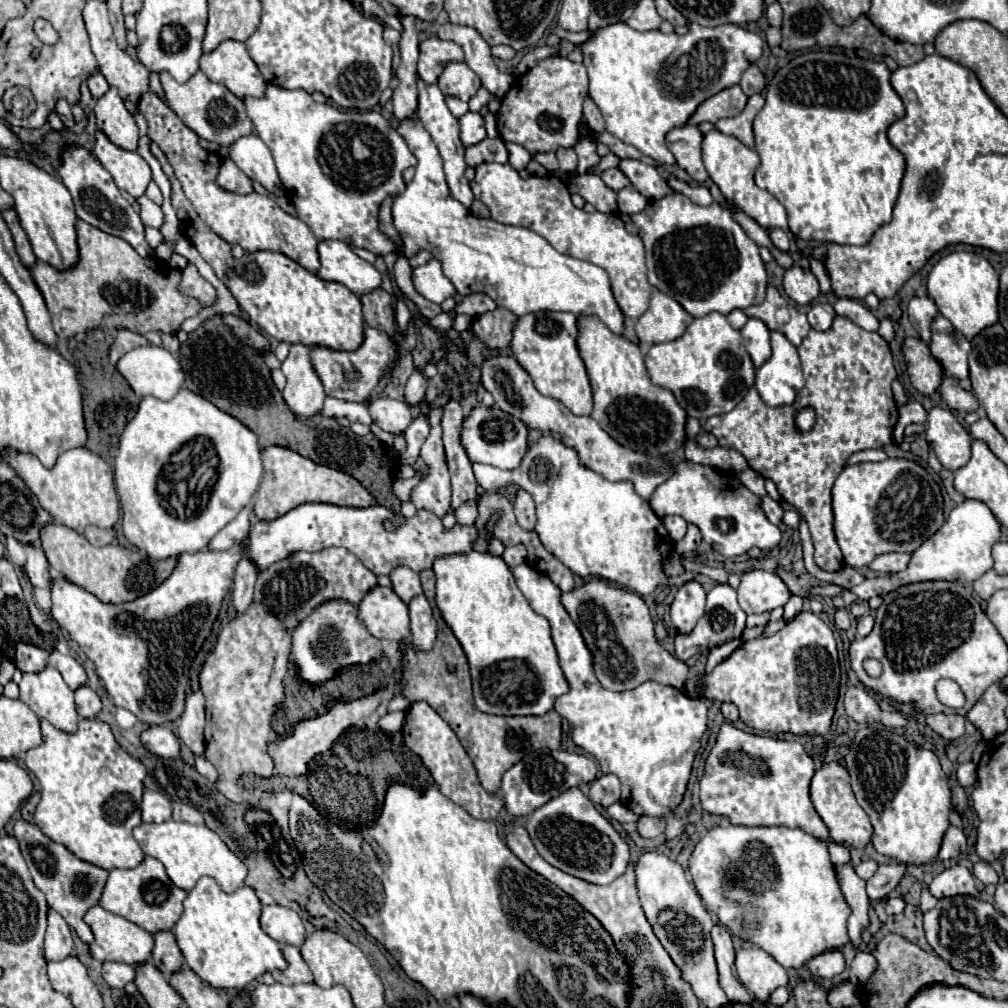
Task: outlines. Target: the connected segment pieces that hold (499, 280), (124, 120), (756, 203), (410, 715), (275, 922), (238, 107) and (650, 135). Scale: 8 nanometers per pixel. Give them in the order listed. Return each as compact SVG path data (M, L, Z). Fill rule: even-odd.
M411 118L401 120L397 132L405 138L409 150L417 158L413 182L407 184L405 192L393 200L393 224L403 238L403 244L405 244L403 252L407 258L417 254L421 248L429 248L443 262L443 274L453 282L453 286L459 294L469 296L473 292L483 292L483 294L491 296L497 302L497 306L511 310L515 316L523 316L523 314L539 312L539 310L563 310L563 312L573 312L575 316L593 314L593 316L599 316L601 322L613 334L623 336L625 316L611 294L609 276L603 268L599 268L591 262L577 260L573 256L559 254L543 236L535 234L529 228L505 226L505 224L495 222L493 218L473 216L461 202L457 202L449 196L441 156L437 152L437 146L433 144L429 132L423 128L421 120L411 120Z
M111 88L105 96L97 100L95 106L97 128L119 148L137 150L139 128L135 118L127 112L117 88Z
M715 128L705 134L701 148L703 148L703 162L707 168L707 174L719 186L721 194L727 200L731 200L735 206L739 206L739 210L743 210L747 216L751 216L765 230L771 230L771 228L789 230L785 208L779 204L777 198L773 198L767 190L761 190L753 182L753 174L759 166L759 156L755 150L747 148L735 136L727 136Z
M419 700L409 706L405 726L403 726L403 740L405 740L405 746L421 758L423 766L429 770L433 780L439 784L443 796L447 796L451 802L459 804L473 818L479 818L479 820L495 820L497 818L499 810L503 808L503 798L497 794L487 794L481 788L481 784L477 780L477 772L471 764L471 758L463 750L455 732L427 702Z
M279 904L261 908L261 928L279 944L301 946L305 940L305 928L297 912Z
M201 70L193 74L185 84L179 84L171 74L159 72L161 86L167 96L169 108L183 120L185 126L189 126L199 138L205 138L209 142L215 142L219 146L235 144L241 136L253 134L253 122L249 120L245 112L243 100L233 96L225 86L211 82Z
M611 24L607 28L597 30L589 42L581 44L585 67L589 79L589 94L593 102L599 106L605 118L605 130L623 140L625 144L635 146L645 156L653 158L655 164L675 164L673 154L665 144L665 134L673 128L685 126L689 116L717 92L739 84L741 74L749 64L761 58L763 40L741 26L723 24L715 28L703 28L699 24L689 24L689 30L683 36L663 34L661 30L639 32L629 28L627 24ZM697 50L699 50L699 86L697 86Z

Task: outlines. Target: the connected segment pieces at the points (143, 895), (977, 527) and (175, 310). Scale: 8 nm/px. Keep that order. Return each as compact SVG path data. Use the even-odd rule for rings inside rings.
M145 856L137 868L131 868L131 870L117 870L115 868L109 872L99 906L103 906L105 910L119 914L119 916L131 920L133 924L145 928L147 932L155 934L155 932L173 928L173 924L183 914L185 896L187 896L187 892L177 888L169 880L169 876L165 874L165 866L159 860Z
M965 500L959 506L955 506L951 510L949 518L945 520L945 524L911 554L911 560L909 560L905 572L867 578L851 590L861 600L869 600L873 596L883 596L887 592L893 592L901 584L913 584L913 582L921 582L921 580L949 580L949 582L971 584L979 576L983 576L987 570L993 568L991 548L999 540L999 536L1001 536L1001 526L995 520L993 512L983 502Z
M83 220L77 222L77 236L77 266L59 272L45 262L37 262L31 270L35 284L47 302L53 328L59 338L73 338L77 332L87 332L93 328L129 328L139 334L149 330L173 334L185 318L193 318L201 312L203 306L199 300L185 296L179 290L179 270L169 268L157 258L141 258L125 240L105 234Z

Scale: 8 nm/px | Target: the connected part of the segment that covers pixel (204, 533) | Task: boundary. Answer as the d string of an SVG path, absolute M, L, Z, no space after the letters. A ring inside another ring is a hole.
M181 388L179 394L167 402L147 396L141 400L135 418L125 426L115 456L115 488L123 508L123 534L129 544L155 560L183 552L201 552L209 540L251 502L261 476L263 466L257 436L239 420L221 412L203 396L189 392L189 388ZM191 440L195 440L195 450L187 448Z

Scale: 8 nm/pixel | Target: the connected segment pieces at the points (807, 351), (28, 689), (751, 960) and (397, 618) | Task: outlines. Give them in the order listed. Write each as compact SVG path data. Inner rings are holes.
M836 316L828 331L818 332L811 329L805 336L803 344L799 346L799 356L801 356L803 374L807 380L805 380L805 388L797 394L795 404L771 408L759 398L757 388L753 386L731 412L721 416L711 416L705 422L705 430L719 440L719 446L737 450L739 454L745 456L747 464L757 474L775 482L781 498L789 502L791 506L795 506L797 512L807 520L813 546L815 546L817 566L821 566L823 570L835 572L843 568L843 556L833 534L831 486L835 478L841 474L841 470L845 468L847 458L853 452L867 450L867 448L883 448L893 444L893 428L897 424L899 412L893 400L891 382L895 380L897 372L893 366L889 344L877 332L867 332L844 316ZM803 406L811 406L815 410L815 426L809 432L799 432L795 426L795 414Z
M53 666L35 674L23 674L19 690L19 700L25 702L39 718L49 720L63 732L77 730L79 714L75 710L73 690L63 682L61 674Z
M757 946L737 950L735 966L741 984L755 996L755 1002L759 1004L765 1004L775 988L787 986L789 982L787 970Z
M377 586L369 590L357 608L359 618L375 638L395 642L410 640L411 628L407 604L391 588Z

